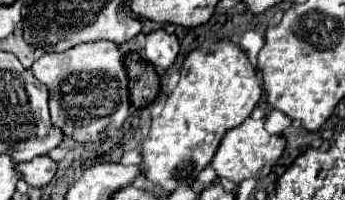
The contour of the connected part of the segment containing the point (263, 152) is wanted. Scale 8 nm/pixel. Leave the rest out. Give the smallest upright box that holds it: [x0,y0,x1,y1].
[212,118,286,184]

